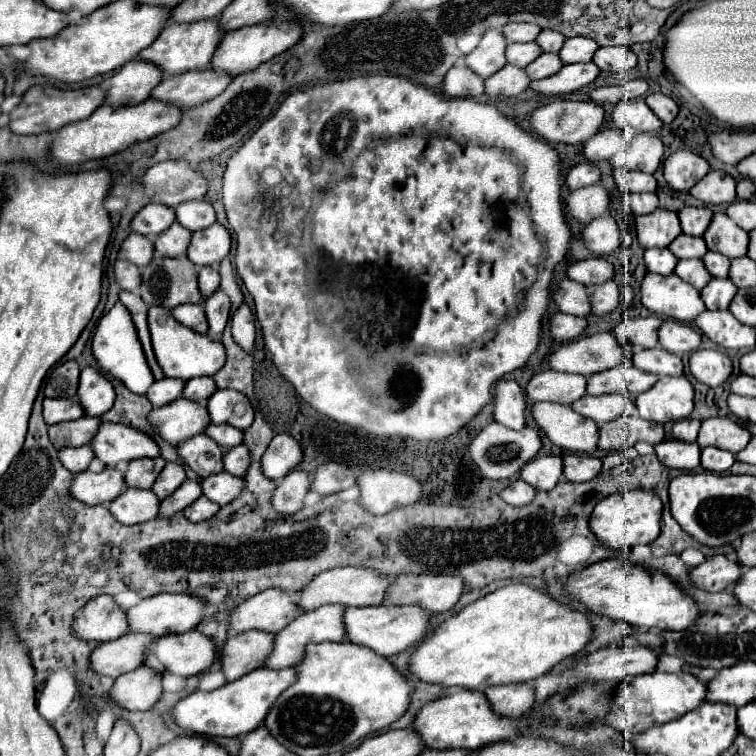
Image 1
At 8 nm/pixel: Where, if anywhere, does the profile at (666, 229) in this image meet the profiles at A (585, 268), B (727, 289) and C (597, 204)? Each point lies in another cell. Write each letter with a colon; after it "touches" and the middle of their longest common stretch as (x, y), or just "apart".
A: apart
B: apart
C: apart

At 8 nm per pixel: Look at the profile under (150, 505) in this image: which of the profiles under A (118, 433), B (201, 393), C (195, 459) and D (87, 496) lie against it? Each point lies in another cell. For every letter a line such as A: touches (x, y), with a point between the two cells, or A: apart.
A: apart
B: apart
C: apart
D: touches (117, 495)

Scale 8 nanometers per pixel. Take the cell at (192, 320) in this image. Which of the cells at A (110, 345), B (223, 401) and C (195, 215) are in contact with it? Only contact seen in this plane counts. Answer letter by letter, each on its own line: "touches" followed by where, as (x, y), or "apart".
A: apart
B: apart
C: apart

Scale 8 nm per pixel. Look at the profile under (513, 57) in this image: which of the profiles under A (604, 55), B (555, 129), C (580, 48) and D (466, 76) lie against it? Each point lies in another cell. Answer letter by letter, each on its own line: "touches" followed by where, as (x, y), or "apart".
A: apart
B: apart
C: apart
D: apart

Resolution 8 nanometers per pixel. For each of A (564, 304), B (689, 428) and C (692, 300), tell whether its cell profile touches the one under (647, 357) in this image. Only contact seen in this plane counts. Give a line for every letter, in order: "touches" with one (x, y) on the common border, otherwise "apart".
A: apart
B: apart
C: apart

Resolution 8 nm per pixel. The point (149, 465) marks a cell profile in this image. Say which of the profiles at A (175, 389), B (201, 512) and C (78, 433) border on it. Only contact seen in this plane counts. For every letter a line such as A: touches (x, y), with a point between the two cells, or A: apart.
A: apart
B: apart
C: apart

